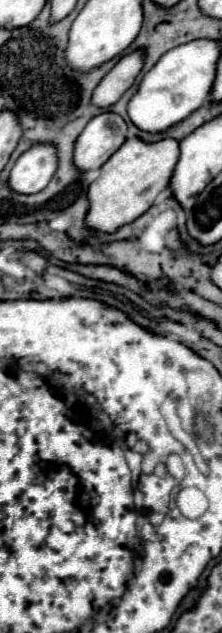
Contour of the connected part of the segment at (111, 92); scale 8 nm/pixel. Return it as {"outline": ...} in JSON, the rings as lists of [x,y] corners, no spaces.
{"outline":[[[137,50],[129,56],[123,56],[115,68],[99,82],[99,86],[93,90],[91,104],[97,108],[109,108],[115,104],[127,88],[131,88],[135,76],[141,72],[143,66],[143,52]]]}

